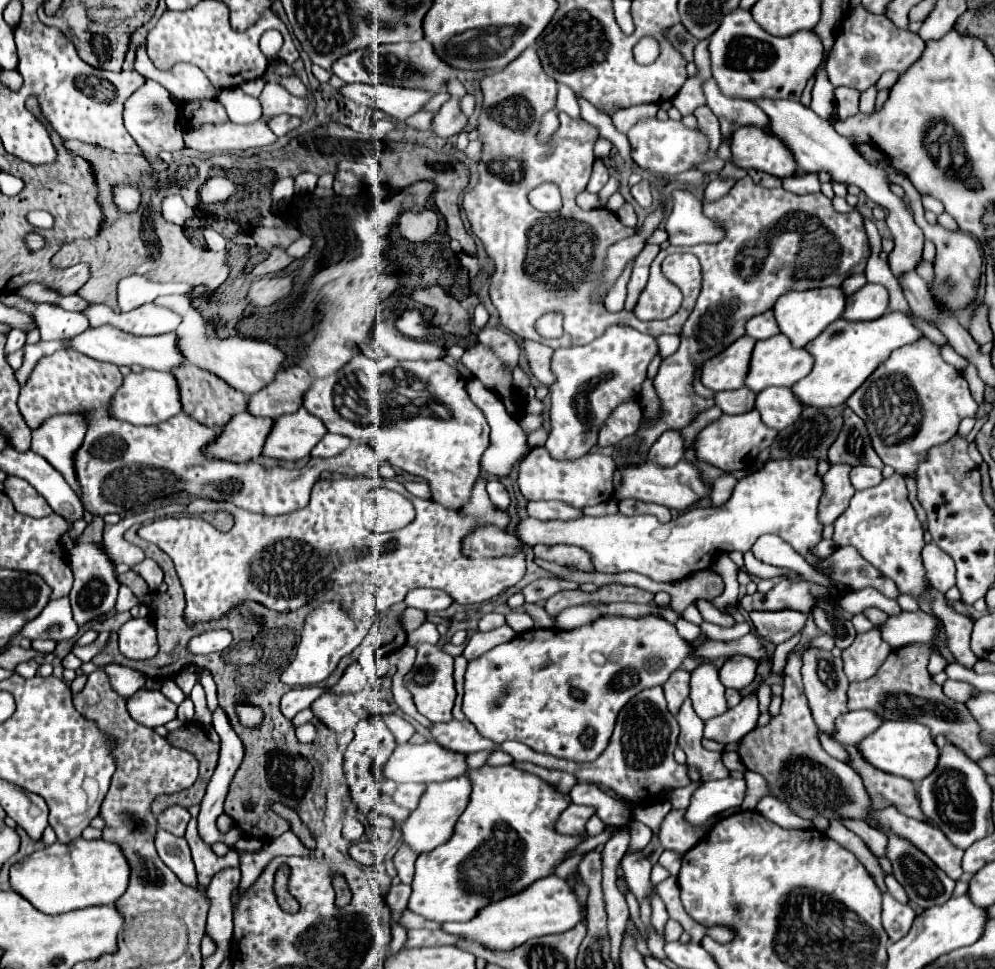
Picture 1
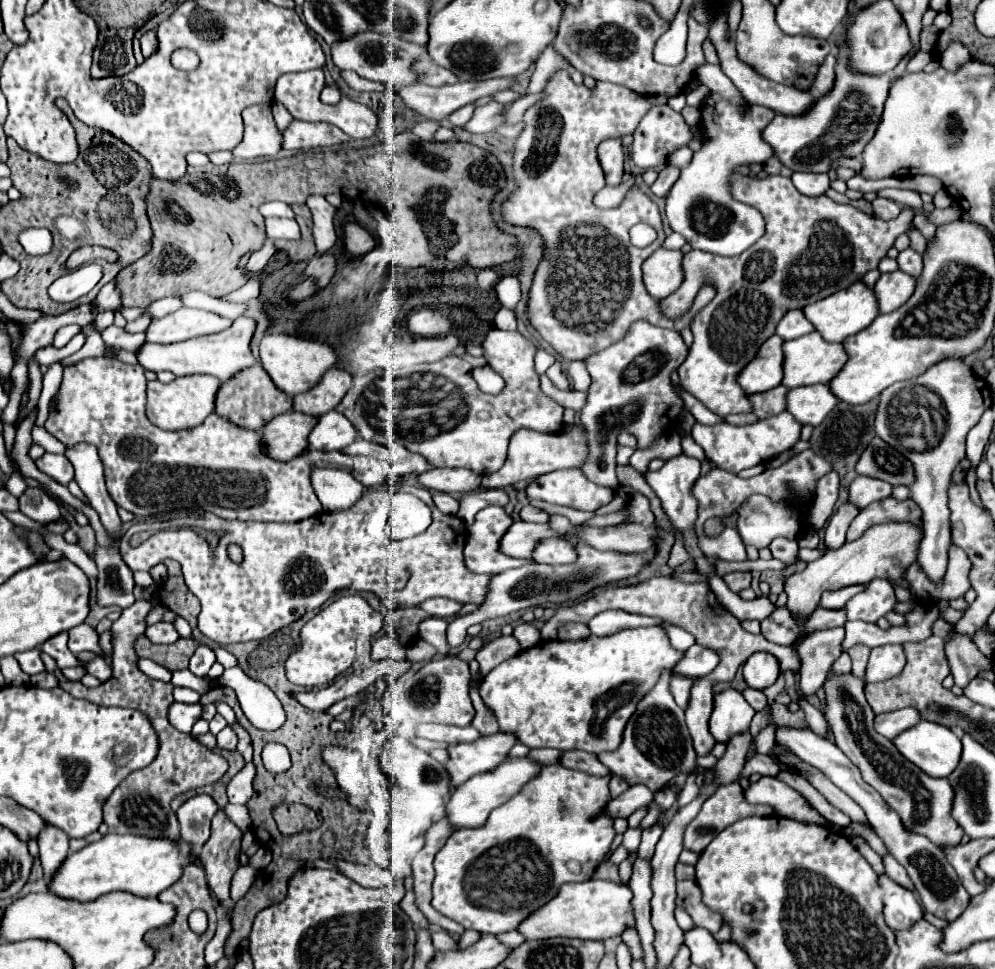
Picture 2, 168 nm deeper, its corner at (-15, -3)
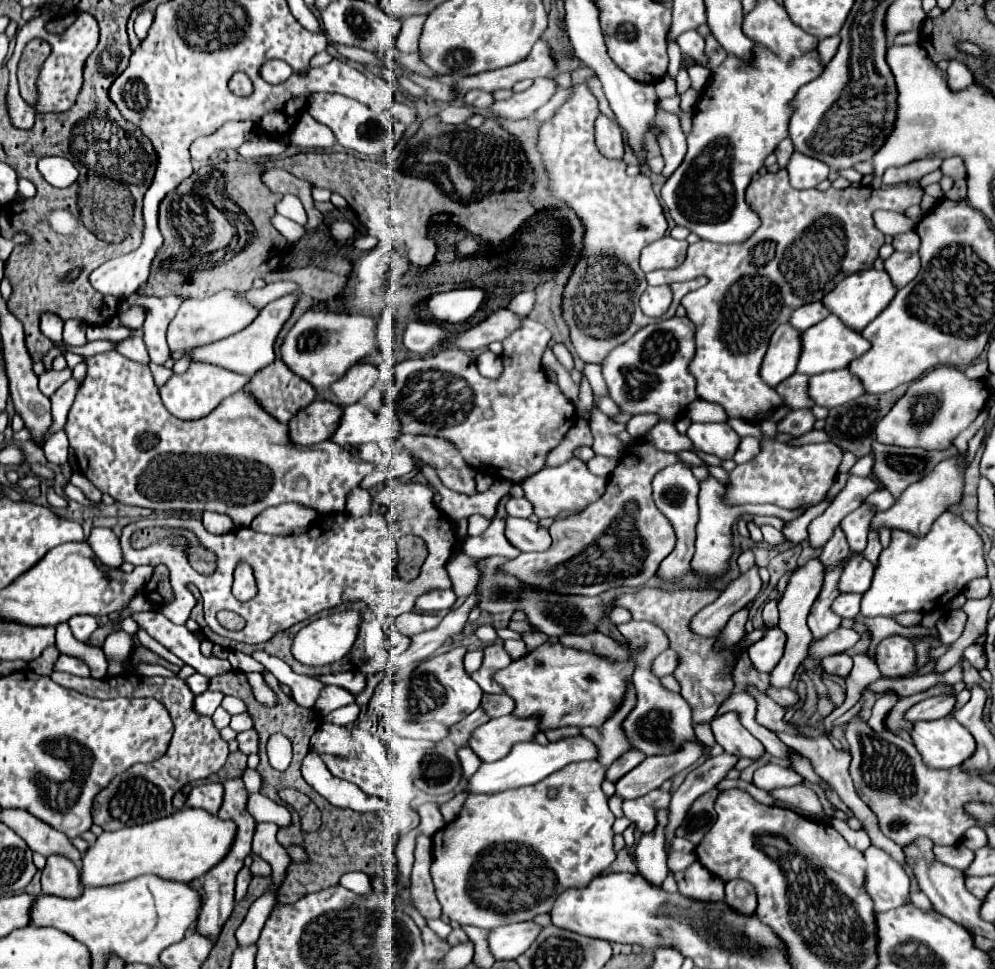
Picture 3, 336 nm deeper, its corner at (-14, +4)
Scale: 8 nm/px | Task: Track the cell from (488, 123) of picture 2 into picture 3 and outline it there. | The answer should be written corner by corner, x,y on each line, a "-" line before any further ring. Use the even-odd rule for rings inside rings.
551,77
535,79
535,83
523,91
515,93
507,101
495,101
491,105
491,115
499,119
525,119
531,117
539,107
543,107
557,91
557,83

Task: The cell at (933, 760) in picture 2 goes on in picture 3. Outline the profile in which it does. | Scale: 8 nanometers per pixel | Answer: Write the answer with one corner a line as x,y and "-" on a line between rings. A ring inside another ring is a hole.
953,717
917,721
911,737
923,761
933,769
957,767
975,753
975,739

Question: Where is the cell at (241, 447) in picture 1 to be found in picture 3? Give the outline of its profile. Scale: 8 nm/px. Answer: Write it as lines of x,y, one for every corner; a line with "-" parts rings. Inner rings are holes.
317,399
307,409
301,409
297,417
289,423
291,441
299,445
315,445
321,441
327,441
333,437
335,429
339,427
339,417
343,413
343,407

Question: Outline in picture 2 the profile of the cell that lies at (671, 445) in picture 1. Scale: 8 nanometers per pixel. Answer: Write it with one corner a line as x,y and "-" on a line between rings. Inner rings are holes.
686,454
664,462
658,472
646,472
646,482
658,494
662,510
676,528
692,528
696,520
696,500
690,494
692,484
700,476
700,460

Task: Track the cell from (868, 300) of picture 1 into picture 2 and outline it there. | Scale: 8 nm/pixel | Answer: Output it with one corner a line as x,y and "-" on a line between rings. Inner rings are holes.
896,270
892,274
882,274
874,286
880,314
894,312
902,304
906,304
906,300
912,296
914,288
916,288
914,278
910,278
908,274
900,272
900,270

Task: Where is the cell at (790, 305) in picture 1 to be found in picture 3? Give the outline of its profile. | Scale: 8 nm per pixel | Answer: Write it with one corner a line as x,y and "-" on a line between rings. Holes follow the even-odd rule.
869,269
869,271
859,271
859,273
853,273
849,277
845,277
831,293
827,293
823,297
823,303
847,327
863,331
891,303
891,299
895,297
895,293
897,293
897,289
895,289
895,285
891,285
891,277
889,277
887,271

